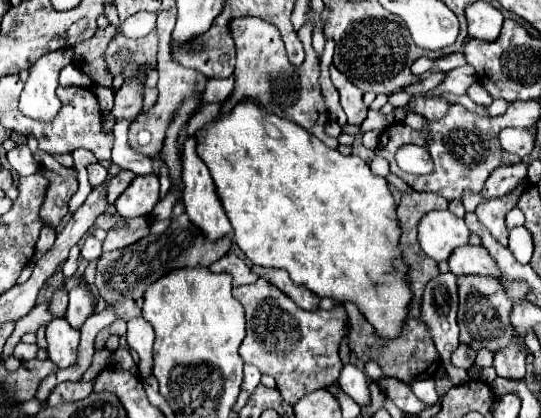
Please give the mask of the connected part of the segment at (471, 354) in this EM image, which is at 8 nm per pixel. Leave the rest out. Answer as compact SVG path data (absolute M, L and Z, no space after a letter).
M459 346L455 352L453 352L453 356L451 356L451 362L453 362L453 366L457 366L457 368L469 368L469 366L473 366L473 362L475 362L475 350L473 348L467 348L467 346Z

